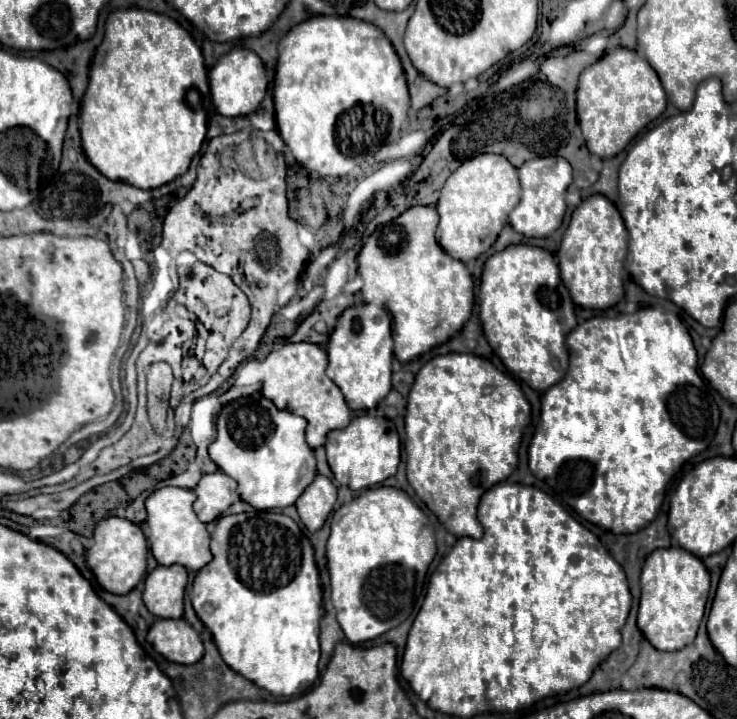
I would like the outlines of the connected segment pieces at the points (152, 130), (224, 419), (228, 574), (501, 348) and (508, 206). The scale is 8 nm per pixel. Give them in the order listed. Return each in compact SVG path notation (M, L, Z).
M147 9L113 11L107 19L107 25L105 25L105 39L95 51L91 75L89 75L89 87L83 95L83 105L81 105L83 151L85 151L87 159L93 163L93 167L97 171L101 171L105 177L109 177L113 181L125 181L125 183L139 187L139 189L157 189L157 187L173 181L175 177L183 175L189 169L191 159L199 153L203 139L205 139L205 133L207 133L207 113L203 109L203 105L207 105L207 97L209 97L209 83L207 83L207 69L203 63L201 49L195 45L193 37L175 19L161 15L161 13L155 13L155 11L147 11Z
M253 393L249 397L241 397L225 405L217 419L217 439L209 445L209 457L217 463L217 467L233 477L239 487L237 493L243 501L247 501L255 509L285 509L297 501L297 497L305 491L305 487L315 479L315 455L313 449L305 441L307 421L289 411L281 411L263 397L261 393Z
M277 511L223 515L217 519L215 537L211 533L211 553L213 561L195 575L189 597L197 617L213 633L223 661L275 697L299 695L305 687L311 687L319 677L321 585L313 547L303 529Z
M509 245L493 253L481 273L479 319L489 345L515 377L537 391L547 391L563 379L569 365L565 337L577 325L577 319L569 291L549 251L531 245Z
M477 155L465 161L457 171L451 173L441 189L437 203L439 227L437 241L453 257L463 263L479 257L487 251L501 229L507 225L509 211L519 203L521 185L517 169L503 155Z

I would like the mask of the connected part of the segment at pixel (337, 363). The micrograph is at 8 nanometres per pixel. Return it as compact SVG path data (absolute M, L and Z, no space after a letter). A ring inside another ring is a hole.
M357 295L357 303L341 317L329 341L325 343L329 357L327 375L341 389L351 409L373 409L377 407L391 389L391 361L393 361L393 339L391 339L391 317L385 309L369 305Z

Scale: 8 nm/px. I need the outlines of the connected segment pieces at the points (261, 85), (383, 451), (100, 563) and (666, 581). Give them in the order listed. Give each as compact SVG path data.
M233 49L225 53L209 71L209 83L211 83L211 99L217 111L225 117L237 117L237 115L249 115L253 113L259 103L265 97L267 91L267 77L265 67L259 55L251 49Z
M355 417L345 429L335 429L327 433L325 449L335 479L353 491L377 485L387 477L393 477L401 461L401 441L397 429L385 417Z
M123 517L103 519L95 527L95 543L87 551L87 565L103 589L117 595L129 593L145 577L147 569L147 539L141 527Z
M681 547L653 551L641 573L637 625L659 651L679 651L695 641L710 592L710 574L703 561Z

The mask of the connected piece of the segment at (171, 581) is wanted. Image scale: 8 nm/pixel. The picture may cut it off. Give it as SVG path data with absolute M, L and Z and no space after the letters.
M157 565L145 579L143 603L155 617L183 617L183 597L187 585L187 569L183 565Z

